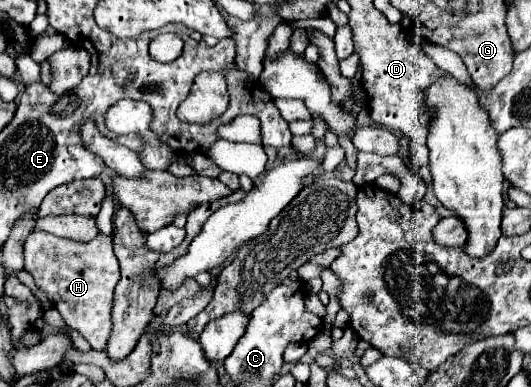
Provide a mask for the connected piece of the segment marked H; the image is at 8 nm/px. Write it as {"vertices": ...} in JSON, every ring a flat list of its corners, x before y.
{"vertices":[[35,230,27,236,23,244,23,260,25,260,25,270,33,276,37,288,55,304,67,326,77,330,95,350,104,351,107,336,111,332,111,306,113,306,113,290,119,282,119,262,113,254,113,240,111,236,95,236,89,242,79,242,79,240,67,240,53,236,43,230]]}

